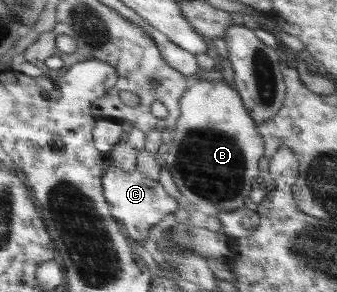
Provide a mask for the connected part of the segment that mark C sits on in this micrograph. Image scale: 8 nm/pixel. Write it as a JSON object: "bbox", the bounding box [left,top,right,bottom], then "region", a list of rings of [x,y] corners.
{"bbox":[102,165,181,241],"region":[[[110,165],[106,174],[102,176],[102,187],[110,213],[119,220],[124,233],[136,241],[145,241],[152,226],[159,224],[161,220],[170,222],[176,210],[181,209],[181,204],[165,191],[158,180],[151,179],[136,168],[132,171],[123,171]]]}

